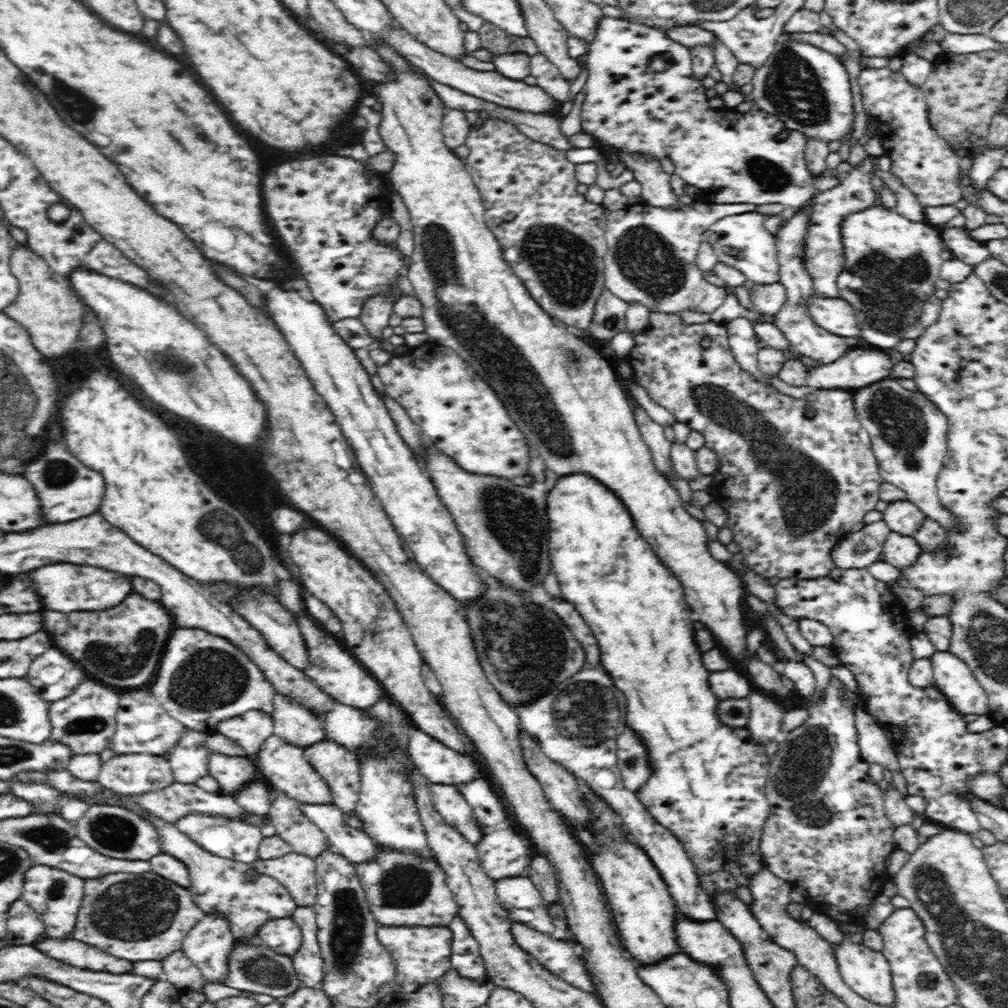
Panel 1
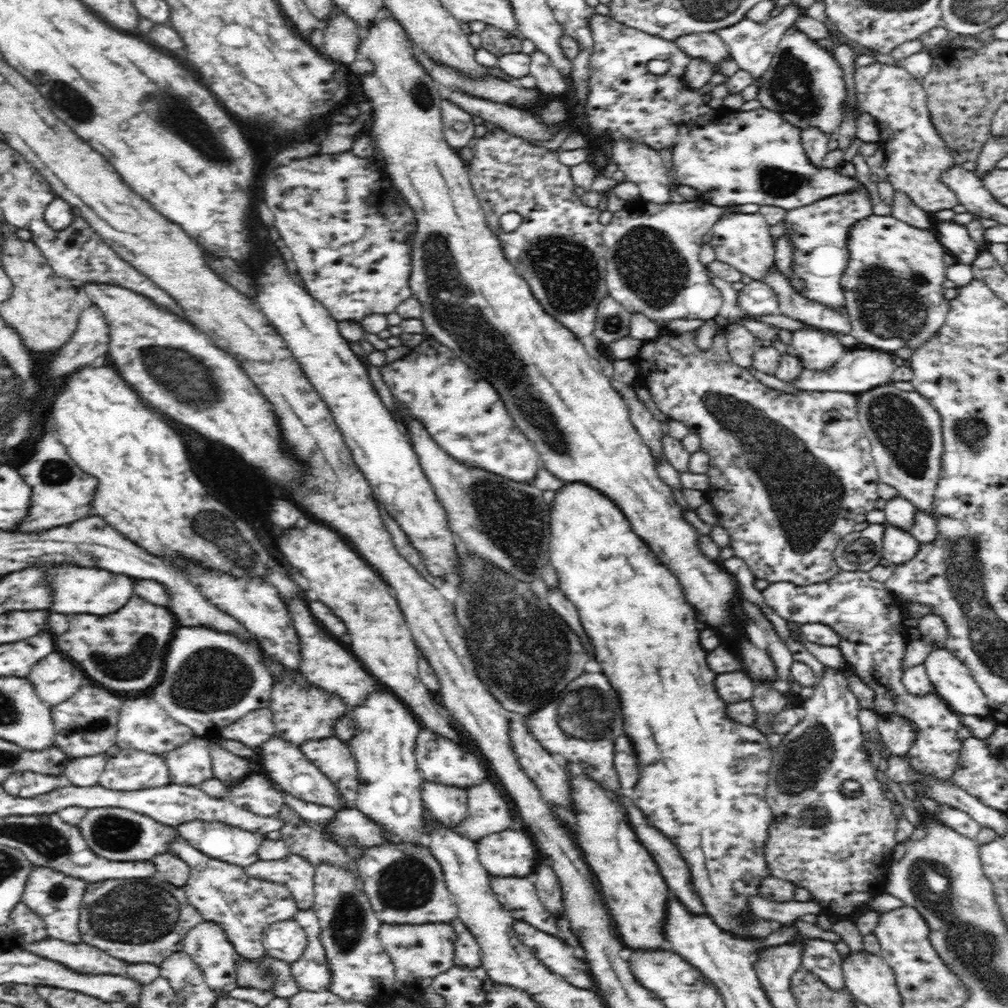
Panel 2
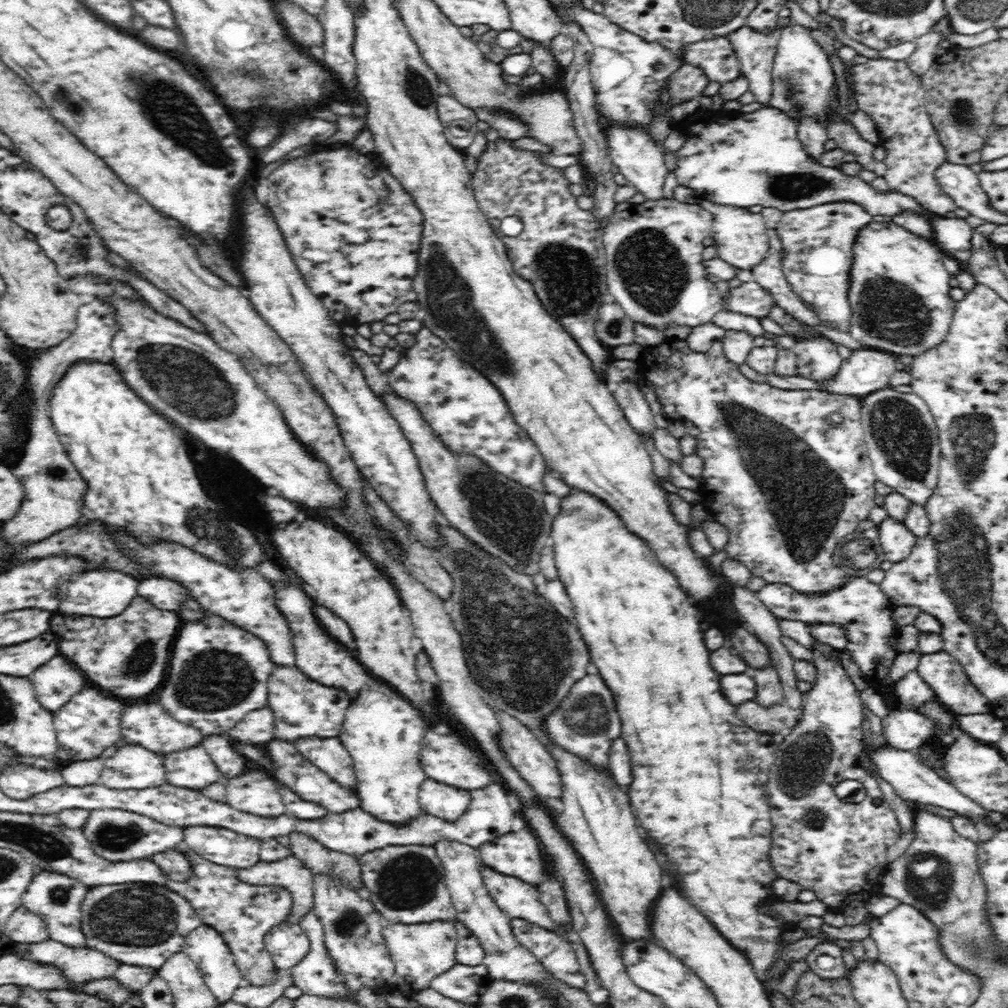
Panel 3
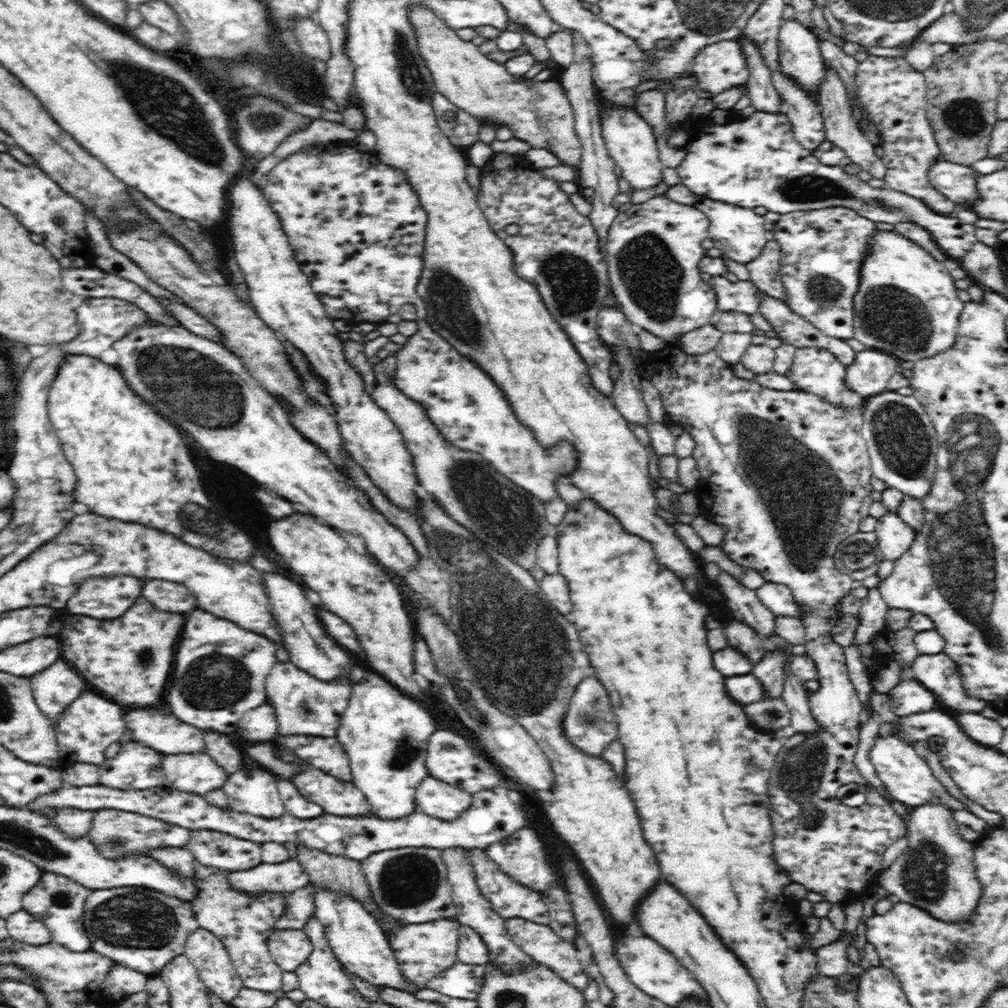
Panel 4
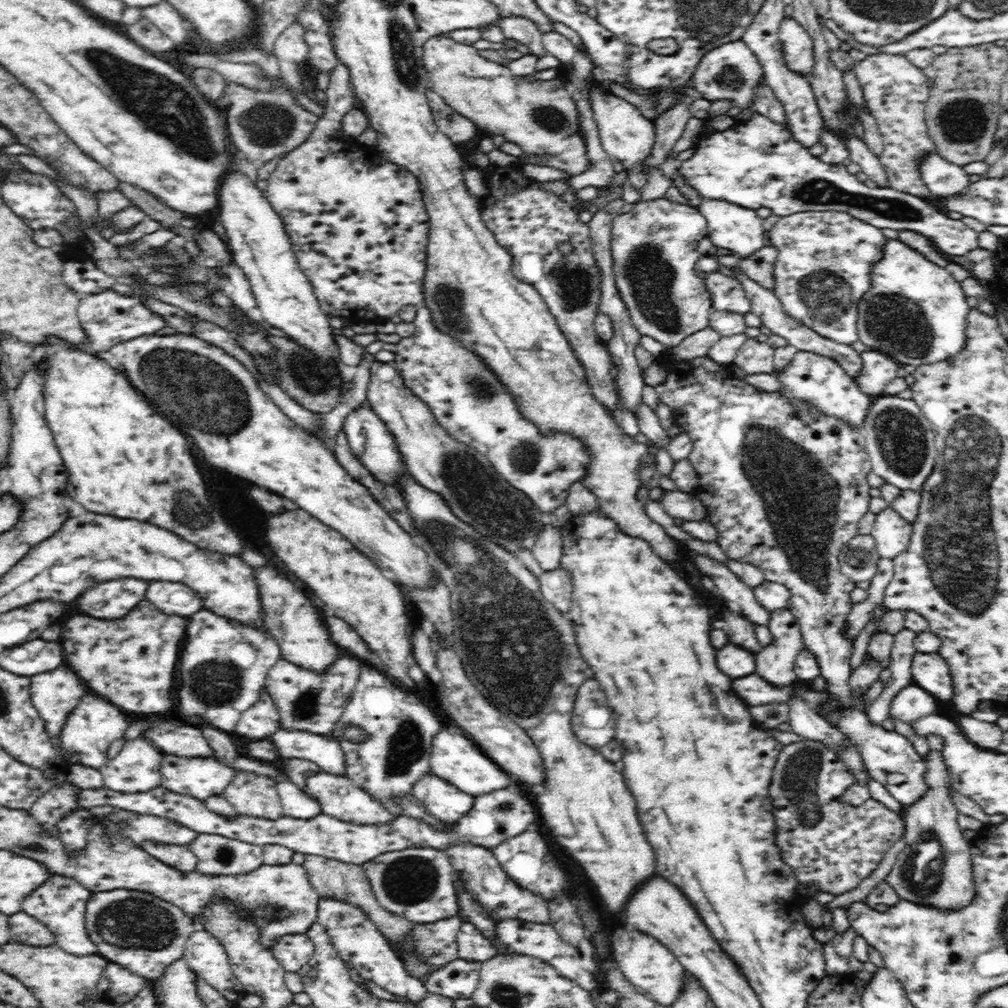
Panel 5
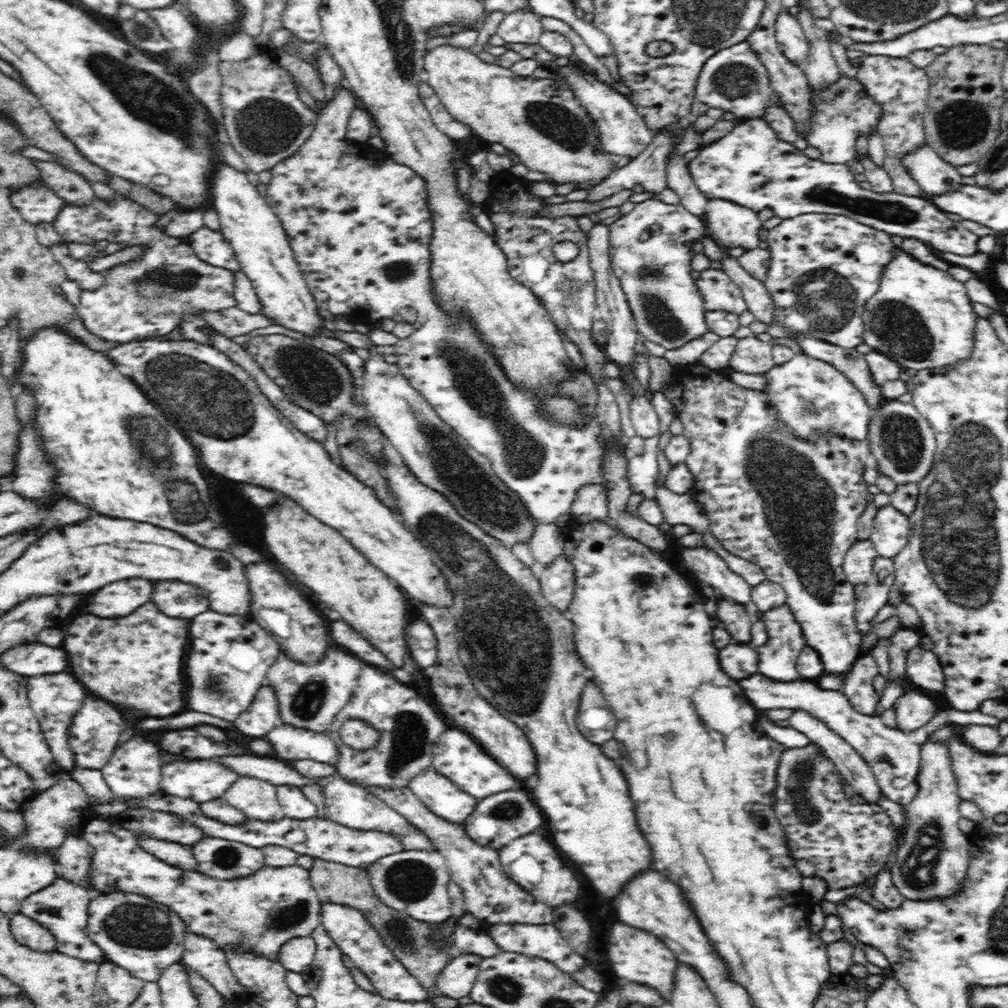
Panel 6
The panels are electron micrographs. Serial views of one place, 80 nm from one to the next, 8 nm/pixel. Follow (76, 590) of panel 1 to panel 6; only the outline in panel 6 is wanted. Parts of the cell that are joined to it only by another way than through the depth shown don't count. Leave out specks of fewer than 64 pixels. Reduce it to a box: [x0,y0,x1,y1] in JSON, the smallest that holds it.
[88,580,154,616]

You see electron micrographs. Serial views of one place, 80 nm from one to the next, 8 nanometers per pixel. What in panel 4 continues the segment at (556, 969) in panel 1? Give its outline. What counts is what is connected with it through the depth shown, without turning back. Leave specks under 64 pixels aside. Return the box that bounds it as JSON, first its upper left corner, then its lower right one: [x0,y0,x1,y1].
[505,917,590,991]

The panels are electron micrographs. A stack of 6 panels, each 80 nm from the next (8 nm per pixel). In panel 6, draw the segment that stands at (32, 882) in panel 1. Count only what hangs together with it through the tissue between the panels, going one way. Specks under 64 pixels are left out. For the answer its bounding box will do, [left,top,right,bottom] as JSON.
[19,877,106,965]

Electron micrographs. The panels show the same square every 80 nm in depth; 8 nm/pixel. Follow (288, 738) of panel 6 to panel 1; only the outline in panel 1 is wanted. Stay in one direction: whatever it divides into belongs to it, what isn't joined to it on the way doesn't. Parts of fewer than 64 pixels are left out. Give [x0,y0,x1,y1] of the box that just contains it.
[303,739,361,813]

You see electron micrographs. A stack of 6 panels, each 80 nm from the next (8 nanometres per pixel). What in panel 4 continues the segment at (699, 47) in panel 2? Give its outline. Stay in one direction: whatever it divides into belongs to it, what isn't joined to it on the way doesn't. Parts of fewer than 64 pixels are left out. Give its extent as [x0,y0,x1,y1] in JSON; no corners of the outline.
[690,40,750,96]

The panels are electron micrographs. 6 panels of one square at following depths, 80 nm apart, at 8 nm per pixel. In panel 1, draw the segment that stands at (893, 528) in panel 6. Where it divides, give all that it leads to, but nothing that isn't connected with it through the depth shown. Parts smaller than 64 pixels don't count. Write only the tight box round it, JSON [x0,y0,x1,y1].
[882,531,922,568]

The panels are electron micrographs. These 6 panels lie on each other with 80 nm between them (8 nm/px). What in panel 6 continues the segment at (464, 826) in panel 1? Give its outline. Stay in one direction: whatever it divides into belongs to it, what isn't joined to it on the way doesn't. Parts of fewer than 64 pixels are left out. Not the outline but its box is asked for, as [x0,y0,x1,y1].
[407,767,476,823]

